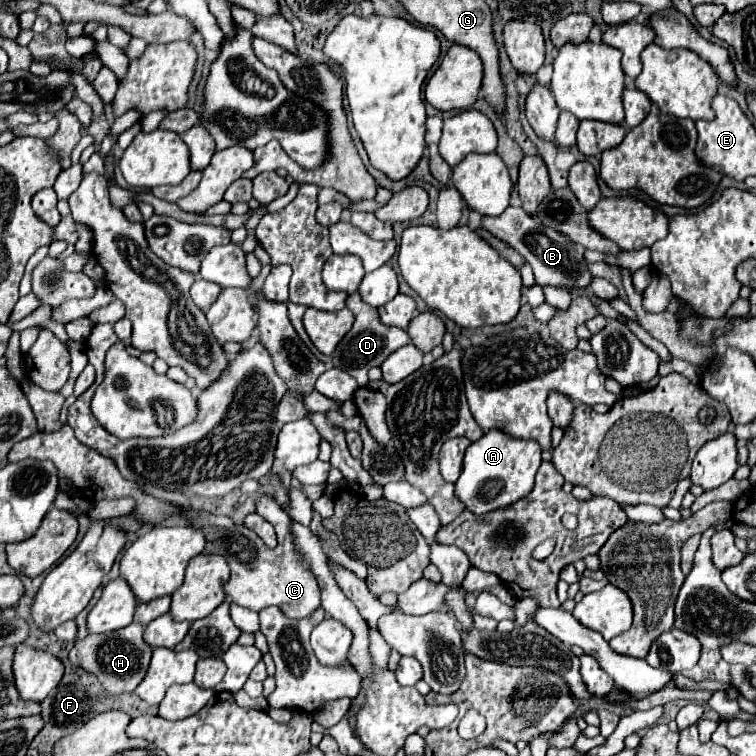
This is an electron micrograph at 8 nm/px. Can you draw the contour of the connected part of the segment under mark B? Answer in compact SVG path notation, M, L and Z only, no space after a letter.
M509 206L501 216L495 218L485 216L483 228L487 228L493 236L507 242L511 248L515 248L531 264L535 274L535 284L539 286L559 286L565 290L573 290L573 288L587 288L589 280L593 280L591 272L587 270L583 252L579 254L571 240L567 240L561 232L539 224L523 208Z

